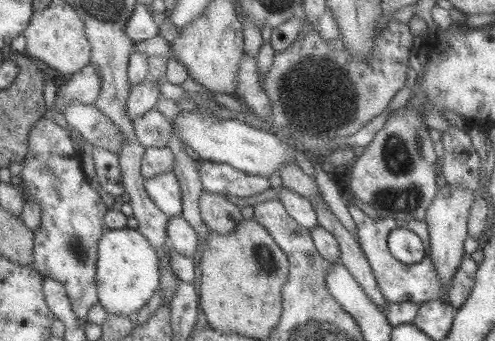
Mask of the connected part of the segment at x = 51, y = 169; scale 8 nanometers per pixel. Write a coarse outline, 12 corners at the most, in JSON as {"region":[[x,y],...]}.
{"region":[[46,117],[21,161],[41,206],[34,264],[68,289],[98,303],[105,204],[71,132]]}

